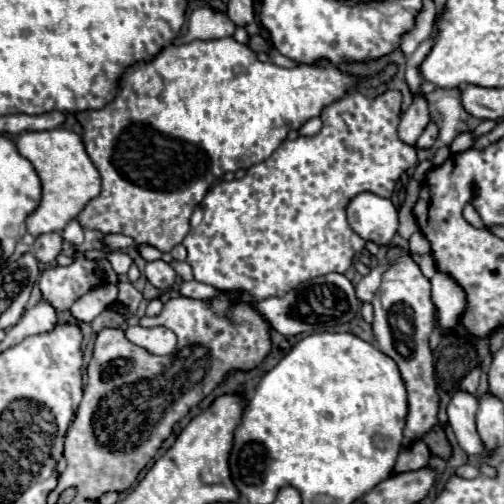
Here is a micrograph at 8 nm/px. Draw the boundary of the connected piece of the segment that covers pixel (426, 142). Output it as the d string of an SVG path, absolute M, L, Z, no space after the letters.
M430 122L430 124L424 128L422 136L418 138L416 148L432 148L432 146L436 144L436 140L438 140L438 126L436 126L434 122Z

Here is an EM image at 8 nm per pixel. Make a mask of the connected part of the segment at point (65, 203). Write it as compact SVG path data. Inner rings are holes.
M66 128L46 132L24 132L16 140L18 152L28 158L42 180L42 202L34 214L28 216L28 232L32 236L62 232L70 220L74 220L82 208L100 194L100 174L88 158L82 138Z

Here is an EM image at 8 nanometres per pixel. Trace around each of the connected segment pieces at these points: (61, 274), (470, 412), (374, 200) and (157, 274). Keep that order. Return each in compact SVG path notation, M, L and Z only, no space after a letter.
M82 252L74 254L74 262L68 266L50 266L42 272L40 276L40 292L42 292L42 300L46 300L58 314L66 312L78 298L82 298L84 294L88 294L90 290L98 288L104 284L104 272L98 266L96 260L88 260Z
M456 390L448 404L448 422L456 434L458 444L466 454L484 454L484 446L476 432L478 398L466 390Z
M362 192L350 200L348 208L348 222L352 230L378 246L390 246L392 238L398 232L398 210L392 200L380 198L370 192Z
M156 260L156 262L148 262L146 264L146 278L150 280L152 286L156 286L158 290L170 290L178 276L174 272L174 268L162 260Z

